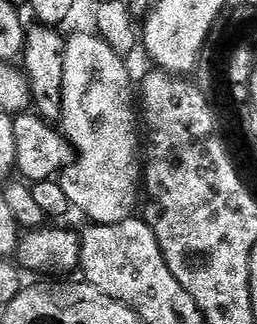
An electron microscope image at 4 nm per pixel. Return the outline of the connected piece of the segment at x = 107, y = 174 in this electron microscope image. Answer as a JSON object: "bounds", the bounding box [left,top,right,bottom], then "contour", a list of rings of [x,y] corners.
{"bounds":[58,33,141,225],"contour":[[[91,33],[67,37],[61,132],[71,144],[75,158],[63,170],[58,183],[69,195],[72,210],[80,209],[88,222],[112,225],[132,220],[131,212],[136,212],[141,201],[141,121],[137,116],[137,85],[131,82],[131,69],[123,62],[124,54],[113,51],[102,37]]]}

